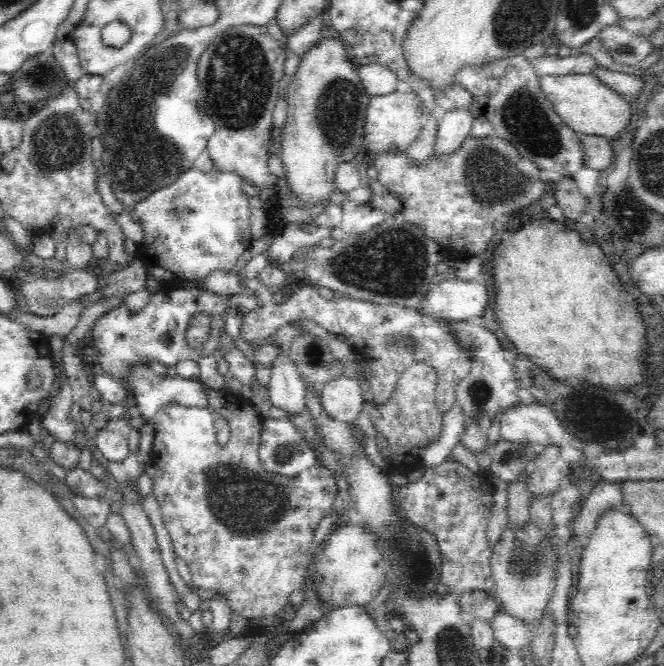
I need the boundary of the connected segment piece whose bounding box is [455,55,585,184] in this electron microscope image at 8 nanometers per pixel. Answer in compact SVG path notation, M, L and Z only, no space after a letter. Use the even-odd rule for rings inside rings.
M524 55L502 58L482 67L467 67L460 70L455 78L458 85L473 94L476 104L480 106L480 112L494 127L495 136L510 141L520 156L529 158L534 162L544 181L554 184L562 176L573 179L578 170L585 168L581 135L562 123L560 117L556 115L556 111L540 87L540 78L537 76L532 62Z

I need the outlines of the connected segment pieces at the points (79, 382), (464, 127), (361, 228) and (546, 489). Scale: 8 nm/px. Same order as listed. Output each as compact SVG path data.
M63 338L63 356L62 364L66 377L68 378L68 383L70 383L70 388L72 391L71 397L73 401L76 401L83 410L91 410L92 397L90 397L90 392L92 392L92 383L88 381L88 376L82 367L81 360L79 356L73 350L70 342Z
M468 109L446 112L437 126L433 154L436 156L454 154L470 136L474 120Z
M345 200L341 207L342 220L338 229L348 236L360 236L363 232L368 232L388 217L388 214L374 208L369 203L356 205L352 200Z
M553 444L540 448L538 458L532 463L527 489L531 498L552 497L560 483L570 474L570 464L560 455Z

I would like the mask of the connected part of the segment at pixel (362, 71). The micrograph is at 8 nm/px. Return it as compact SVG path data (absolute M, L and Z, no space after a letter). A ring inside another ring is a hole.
M366 64L357 67L361 84L365 91L372 96L386 96L401 88L394 72L382 66L382 64Z

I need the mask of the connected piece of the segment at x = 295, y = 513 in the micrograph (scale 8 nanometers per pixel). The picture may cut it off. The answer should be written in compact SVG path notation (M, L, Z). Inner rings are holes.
M208 387L208 403L210 410L195 406L184 406L182 404L169 404L162 407L150 421L154 426L153 447L150 452L151 463L156 467L156 474L153 479L153 495L160 506L162 519L165 528L170 534L172 545L176 556L180 557L187 564L192 574L192 583L194 587L202 590L216 590L217 595L222 596L228 601L231 612L241 614L244 618L260 618L263 616L277 615L284 606L290 602L290 596L297 591L301 591L306 582L309 581L311 573L308 567L311 566L310 558L312 556L312 547L314 534L318 524L327 518L332 512L334 498L336 497L337 486L334 481L334 474L324 465L316 465L308 470L302 471L294 478L282 477L279 474L268 472L262 468L258 456L258 449L261 443L261 428L263 418L257 416L253 403L242 396L240 393L233 393L228 389L222 391L212 390ZM212 411L218 412L222 418L228 421L230 427L230 438L226 445L217 443L217 429L212 419Z

